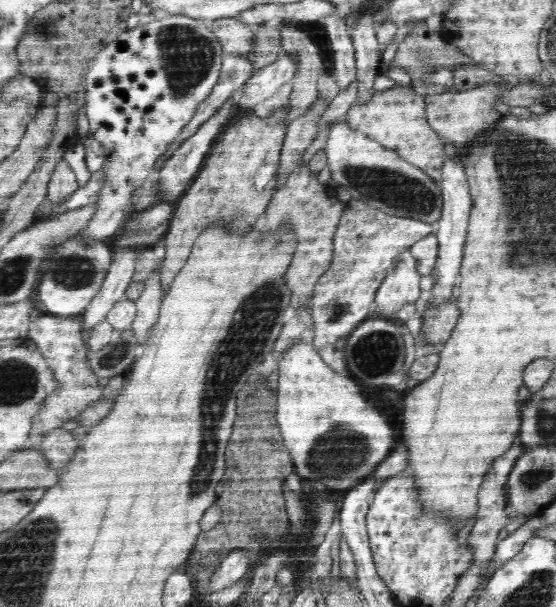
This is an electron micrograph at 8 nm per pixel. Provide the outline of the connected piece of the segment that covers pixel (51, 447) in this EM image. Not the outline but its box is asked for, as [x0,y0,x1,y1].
[31,428,78,469]

